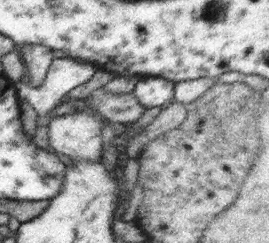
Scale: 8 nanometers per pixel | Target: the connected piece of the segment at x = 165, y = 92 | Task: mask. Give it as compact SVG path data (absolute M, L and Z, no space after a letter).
M149 76L140 78L133 92L143 107L164 107L173 97L174 85L159 76Z

